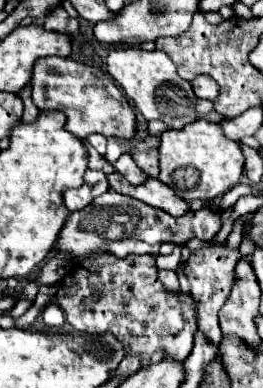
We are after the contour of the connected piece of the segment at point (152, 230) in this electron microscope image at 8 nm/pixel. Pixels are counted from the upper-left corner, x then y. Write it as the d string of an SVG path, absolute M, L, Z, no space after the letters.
M106 191L98 195L90 207L80 211L72 211L58 235L56 255L72 255L76 259L84 259L98 253L114 253L118 257L126 257L130 253L150 253L158 255L160 243L172 241L176 245L184 245L190 237L198 237L210 241L220 231L220 211L202 207L200 211L188 211L182 217L172 217L160 209L148 207L138 199L120 195L116 191Z

